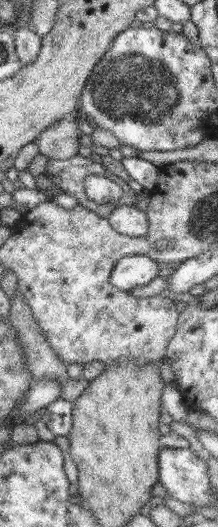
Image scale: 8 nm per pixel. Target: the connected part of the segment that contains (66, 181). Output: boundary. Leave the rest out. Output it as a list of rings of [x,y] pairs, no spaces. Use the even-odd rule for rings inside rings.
[[[76,154],[66,160],[48,159],[44,176],[50,178],[52,184],[73,196],[78,205],[94,213],[94,208],[98,208],[94,202],[86,196],[83,188],[83,180],[86,176],[95,174],[98,176],[110,176],[104,167],[89,157]]]

